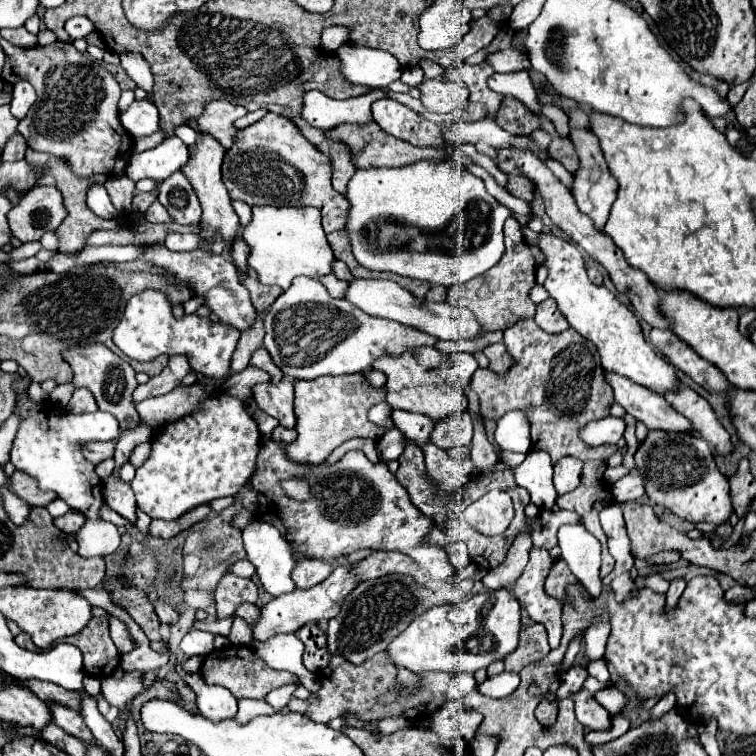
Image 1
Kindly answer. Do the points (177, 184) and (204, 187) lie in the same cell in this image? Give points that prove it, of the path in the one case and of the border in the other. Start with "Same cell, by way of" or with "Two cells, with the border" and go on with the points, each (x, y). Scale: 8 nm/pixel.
Two cells, with the border (181, 170), (182, 174), (185, 175), (188, 182), (193, 186), (202, 207), (200, 225)

